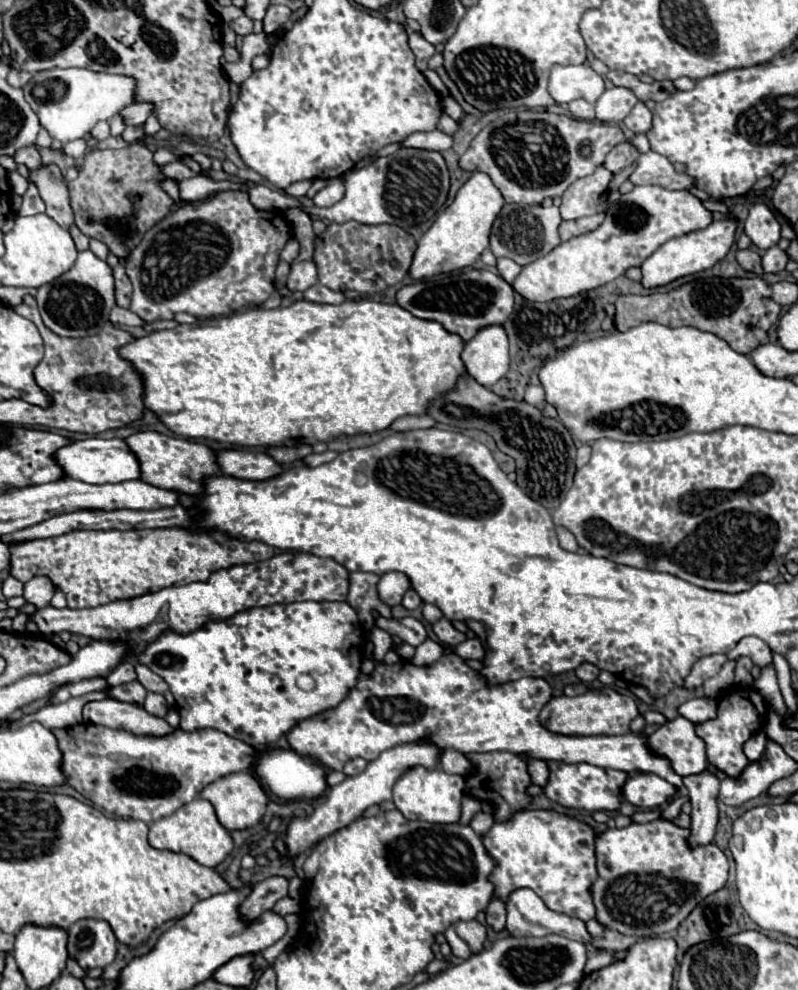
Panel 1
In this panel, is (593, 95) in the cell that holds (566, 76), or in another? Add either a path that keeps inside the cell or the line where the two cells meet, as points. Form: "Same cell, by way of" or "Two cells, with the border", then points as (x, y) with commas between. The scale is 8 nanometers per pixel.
Same cell, by way of (578, 84)

